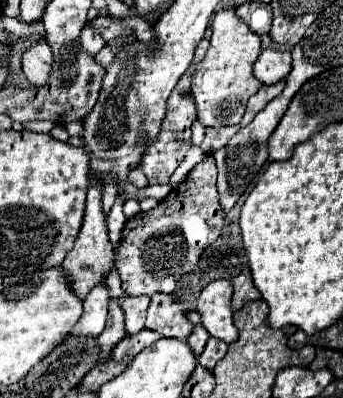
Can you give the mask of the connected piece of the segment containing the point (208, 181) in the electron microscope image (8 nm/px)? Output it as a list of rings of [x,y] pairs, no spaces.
[[[208,157],[206,161],[202,161],[200,165],[196,165],[188,177],[170,191],[170,195],[166,199],[162,199],[152,211],[148,213],[138,213],[132,219],[126,221],[124,229],[122,229],[122,239],[120,245],[114,249],[116,255],[116,269],[122,281],[122,289],[126,295],[130,297],[138,297],[138,295],[156,295],[156,293],[168,293],[172,295],[178,287],[178,281],[196,271],[196,265],[200,261],[202,251],[212,245],[212,241],[216,241],[220,237],[224,229],[224,211],[220,205],[220,197],[218,197],[218,187],[216,187],[216,165],[212,161],[212,157]]]

